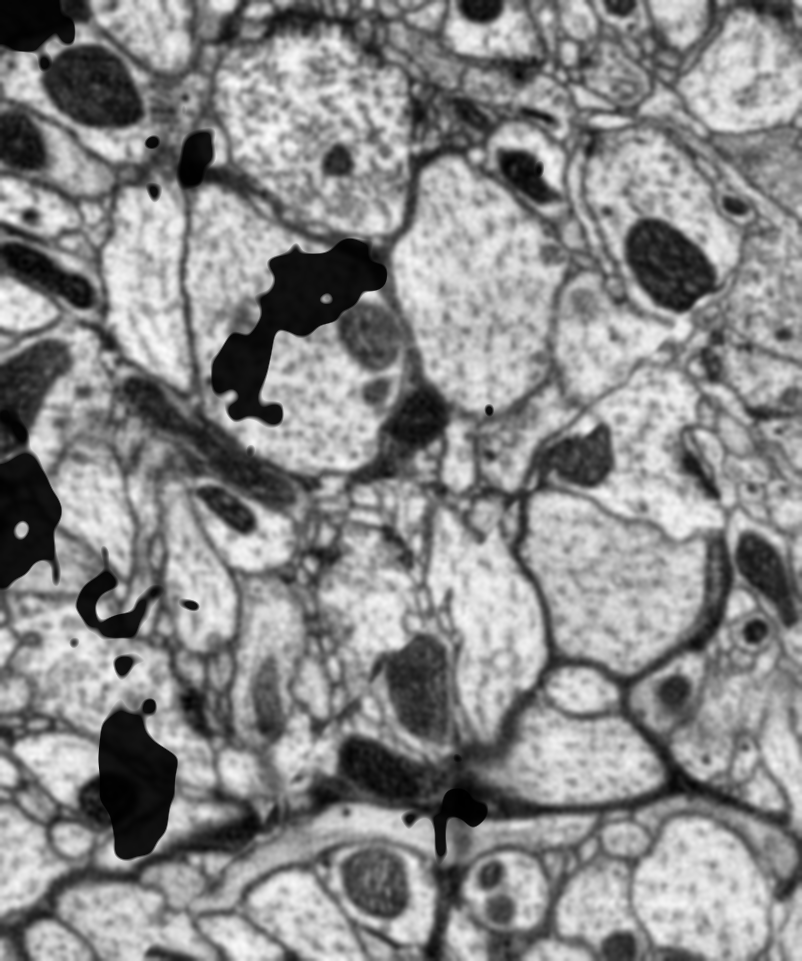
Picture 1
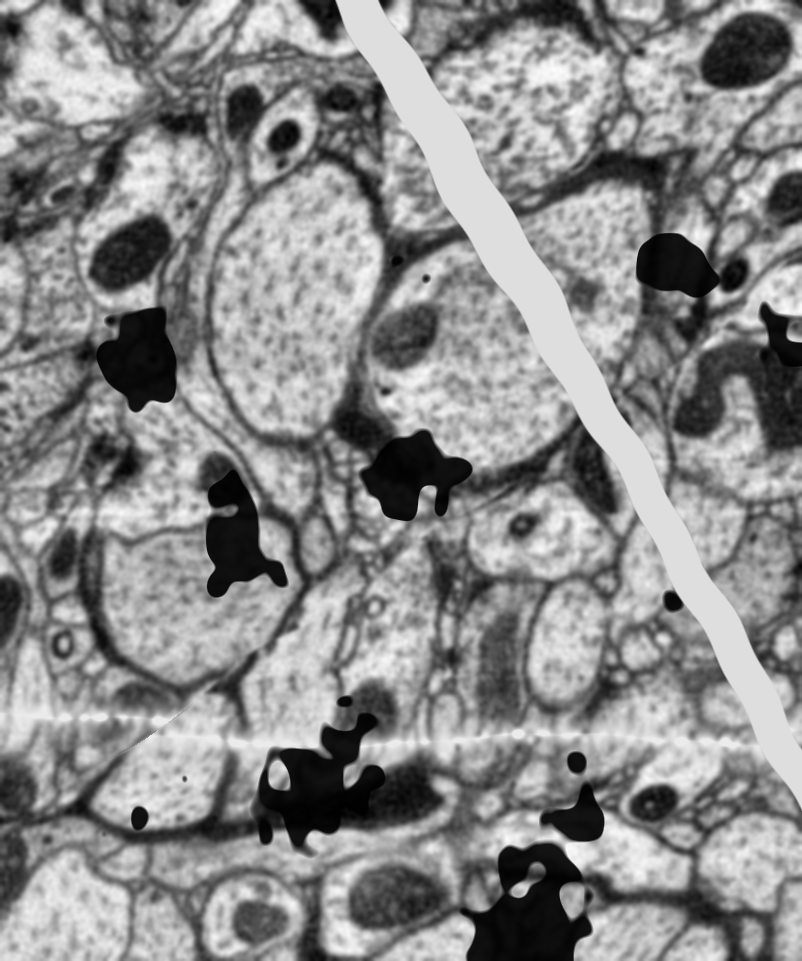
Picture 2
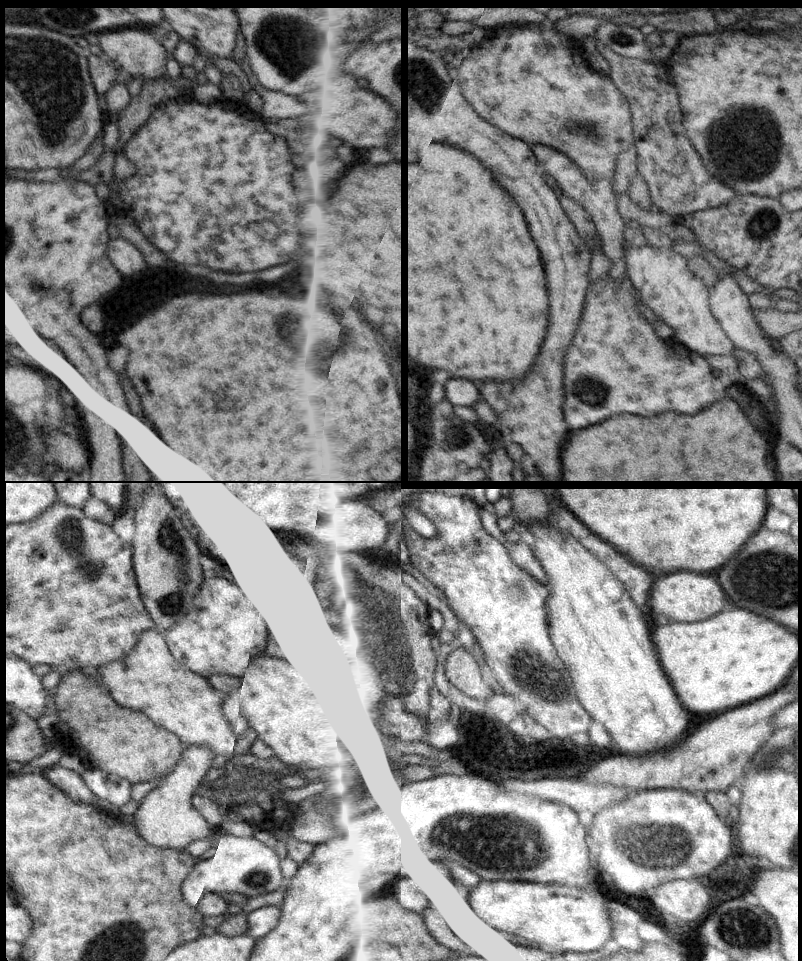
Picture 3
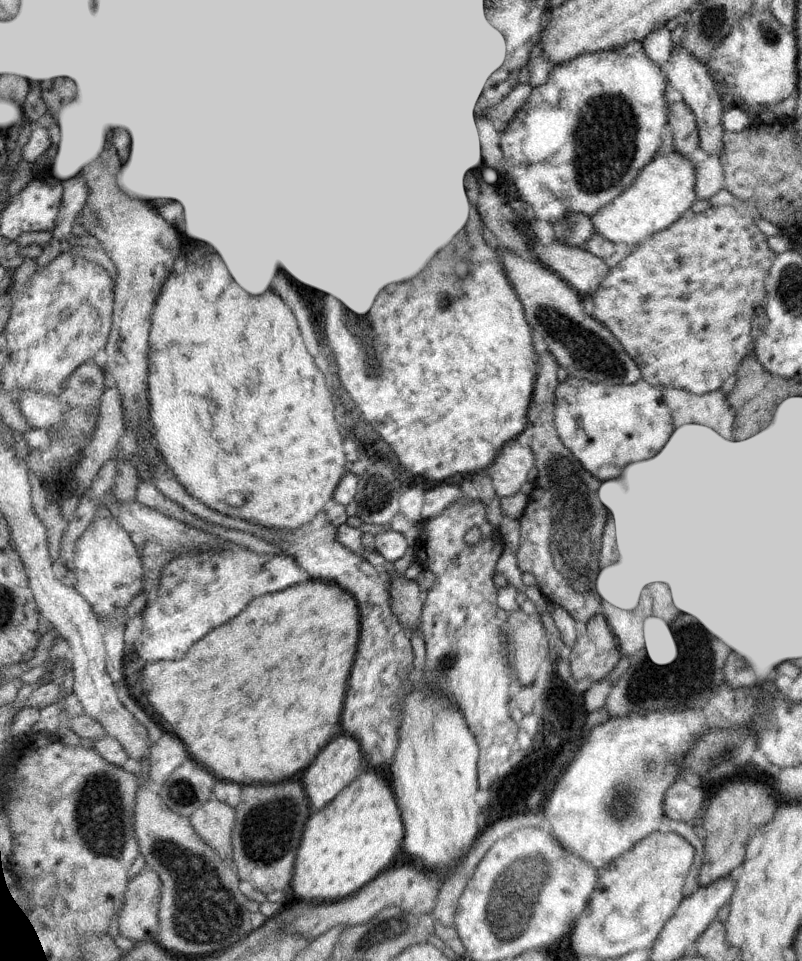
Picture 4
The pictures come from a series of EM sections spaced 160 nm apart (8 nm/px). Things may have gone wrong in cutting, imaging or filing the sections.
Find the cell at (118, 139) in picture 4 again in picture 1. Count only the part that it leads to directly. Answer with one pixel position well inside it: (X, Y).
(484, 21)

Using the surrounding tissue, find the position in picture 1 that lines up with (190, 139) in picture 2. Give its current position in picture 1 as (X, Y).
(609, 151)

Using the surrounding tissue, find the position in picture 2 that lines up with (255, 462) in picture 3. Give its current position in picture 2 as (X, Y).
(528, 383)

